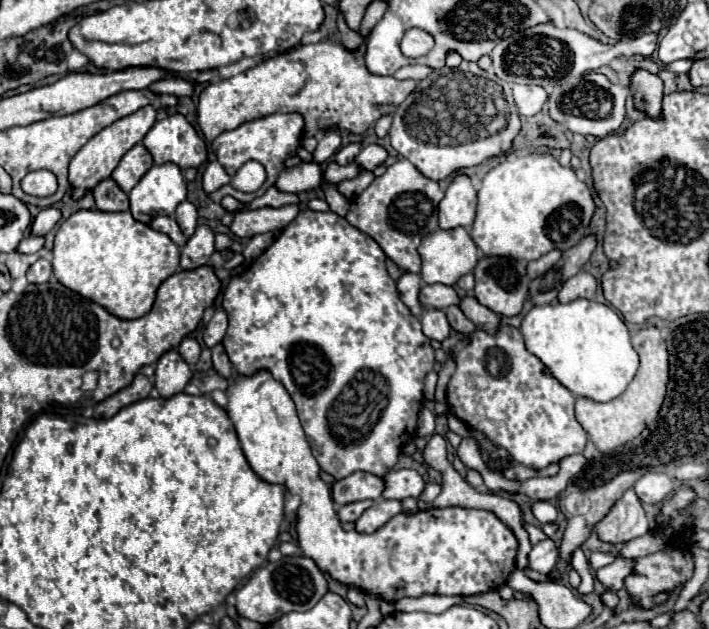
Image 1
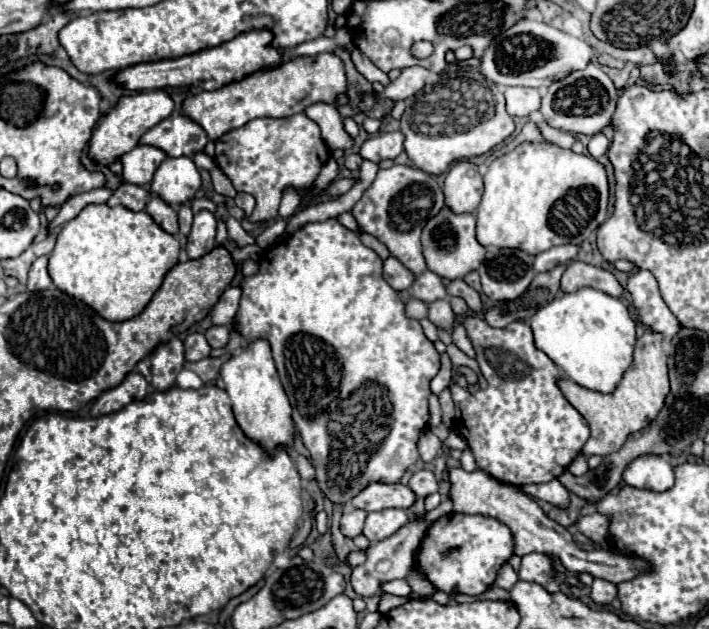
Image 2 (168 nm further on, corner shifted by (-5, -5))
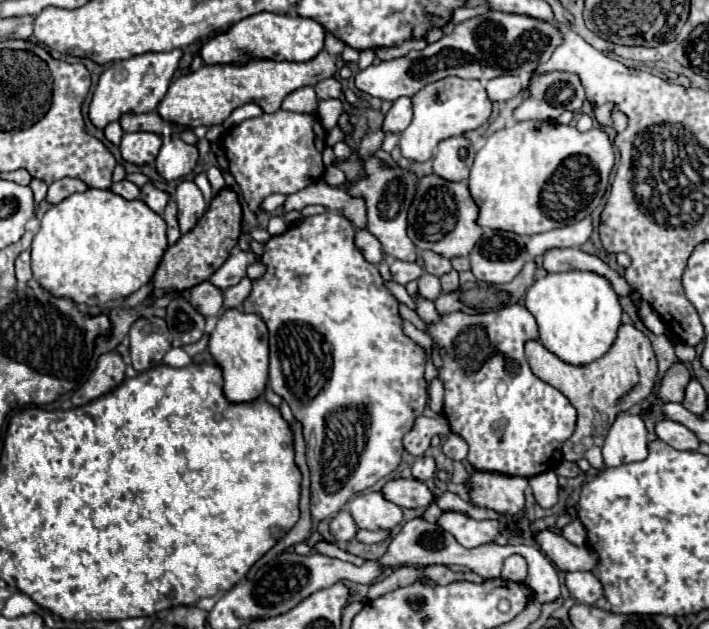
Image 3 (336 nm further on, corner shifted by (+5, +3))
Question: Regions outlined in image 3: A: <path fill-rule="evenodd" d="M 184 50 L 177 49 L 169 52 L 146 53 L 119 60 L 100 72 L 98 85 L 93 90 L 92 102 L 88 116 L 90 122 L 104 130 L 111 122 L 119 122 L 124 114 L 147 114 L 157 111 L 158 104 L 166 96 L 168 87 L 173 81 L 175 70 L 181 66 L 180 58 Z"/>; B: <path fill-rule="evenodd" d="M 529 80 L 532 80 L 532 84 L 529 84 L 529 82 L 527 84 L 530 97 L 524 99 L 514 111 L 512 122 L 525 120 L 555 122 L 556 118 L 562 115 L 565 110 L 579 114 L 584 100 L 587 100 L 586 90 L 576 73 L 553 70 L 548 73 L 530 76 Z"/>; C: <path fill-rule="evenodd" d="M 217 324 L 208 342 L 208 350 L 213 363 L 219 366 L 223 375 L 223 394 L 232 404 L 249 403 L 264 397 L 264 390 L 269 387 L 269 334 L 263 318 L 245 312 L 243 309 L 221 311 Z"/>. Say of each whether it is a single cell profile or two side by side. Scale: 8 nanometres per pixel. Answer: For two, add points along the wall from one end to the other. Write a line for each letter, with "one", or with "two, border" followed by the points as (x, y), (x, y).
A: one
B: one
C: one

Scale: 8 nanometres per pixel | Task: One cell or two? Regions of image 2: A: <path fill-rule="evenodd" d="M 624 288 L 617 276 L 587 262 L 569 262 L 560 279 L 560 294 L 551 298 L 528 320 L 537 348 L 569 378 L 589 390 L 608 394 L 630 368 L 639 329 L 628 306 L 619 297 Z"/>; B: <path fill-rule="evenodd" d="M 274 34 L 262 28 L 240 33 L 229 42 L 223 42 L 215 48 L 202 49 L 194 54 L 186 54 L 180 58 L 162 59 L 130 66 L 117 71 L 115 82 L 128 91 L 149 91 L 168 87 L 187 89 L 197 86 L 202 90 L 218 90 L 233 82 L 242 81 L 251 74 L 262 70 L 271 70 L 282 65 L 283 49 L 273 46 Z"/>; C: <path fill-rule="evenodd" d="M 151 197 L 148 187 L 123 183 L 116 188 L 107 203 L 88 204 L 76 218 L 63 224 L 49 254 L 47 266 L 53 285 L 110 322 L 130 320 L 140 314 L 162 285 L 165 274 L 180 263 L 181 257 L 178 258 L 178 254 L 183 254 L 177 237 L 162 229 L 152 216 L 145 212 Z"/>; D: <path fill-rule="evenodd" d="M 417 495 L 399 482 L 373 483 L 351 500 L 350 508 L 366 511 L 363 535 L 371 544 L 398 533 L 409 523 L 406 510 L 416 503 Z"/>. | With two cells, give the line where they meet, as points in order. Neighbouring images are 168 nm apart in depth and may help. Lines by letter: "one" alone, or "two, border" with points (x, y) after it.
A: two, border (560, 292), (569, 292), (582, 286), (592, 286), (618, 297)
B: one
C: two, border (107, 203), (110, 205), (125, 205), (133, 211), (144, 211)
D: two, border (405, 511), (400, 508), (389, 507), (372, 510), (367, 513)

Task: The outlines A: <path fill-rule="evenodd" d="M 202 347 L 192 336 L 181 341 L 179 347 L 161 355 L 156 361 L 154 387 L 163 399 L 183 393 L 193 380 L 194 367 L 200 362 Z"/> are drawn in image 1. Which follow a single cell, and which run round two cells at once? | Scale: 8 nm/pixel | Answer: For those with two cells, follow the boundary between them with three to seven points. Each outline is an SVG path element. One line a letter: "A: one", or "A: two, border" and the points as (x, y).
A: two, border (176, 349), (180, 356), (193, 368)

